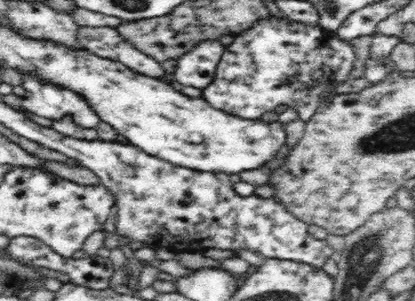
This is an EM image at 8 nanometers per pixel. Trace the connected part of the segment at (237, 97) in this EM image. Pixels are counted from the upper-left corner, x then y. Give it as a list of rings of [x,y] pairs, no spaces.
[[[270,16],[258,20],[251,28],[234,35],[234,41],[225,46],[224,53],[217,65],[212,80],[204,89],[201,97],[215,109],[241,119],[259,119],[264,113],[273,111],[279,105],[296,109],[299,119],[308,122],[323,100],[330,98],[332,91],[350,79],[356,55],[349,40],[344,40],[336,32],[326,31],[322,26],[304,24]]]

